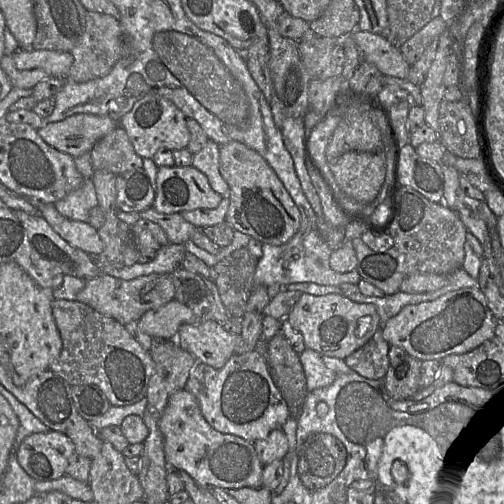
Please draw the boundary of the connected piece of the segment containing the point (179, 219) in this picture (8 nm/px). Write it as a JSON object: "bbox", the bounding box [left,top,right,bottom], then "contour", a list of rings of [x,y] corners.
{"bbox":[140,207,196,244],"contour":[[[149,207],[140,212],[140,217],[158,224],[166,233],[169,242],[174,244],[184,244],[191,240],[191,236],[196,229],[180,213],[163,214]]]}

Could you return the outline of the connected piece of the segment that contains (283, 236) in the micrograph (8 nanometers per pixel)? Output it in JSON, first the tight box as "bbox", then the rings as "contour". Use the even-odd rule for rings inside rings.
{"bbox":[220,141,300,245],"contour":[[[230,141],[220,146],[220,173],[230,188],[229,208],[225,221],[235,230],[262,243],[282,245],[288,242],[300,226],[300,212],[275,171],[255,150],[244,143]]]}

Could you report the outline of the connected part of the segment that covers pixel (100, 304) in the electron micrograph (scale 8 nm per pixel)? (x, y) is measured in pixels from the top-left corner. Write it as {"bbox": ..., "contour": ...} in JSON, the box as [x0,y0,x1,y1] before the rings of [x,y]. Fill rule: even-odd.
{"bbox":[76,273,175,325],"contour":[[[152,273],[131,280],[122,280],[107,274],[86,281],[85,287],[77,294],[76,300],[82,302],[102,315],[109,316],[125,325],[132,321],[138,321],[148,310],[159,308],[175,298],[175,286],[171,274]]]}

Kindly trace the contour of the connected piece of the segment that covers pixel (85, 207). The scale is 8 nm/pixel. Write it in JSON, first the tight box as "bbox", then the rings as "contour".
{"bbox":[54,179,98,222],"contour":[[[85,179],[82,186],[54,203],[62,216],[76,221],[88,222],[89,212],[98,205],[96,191],[91,179]]]}

